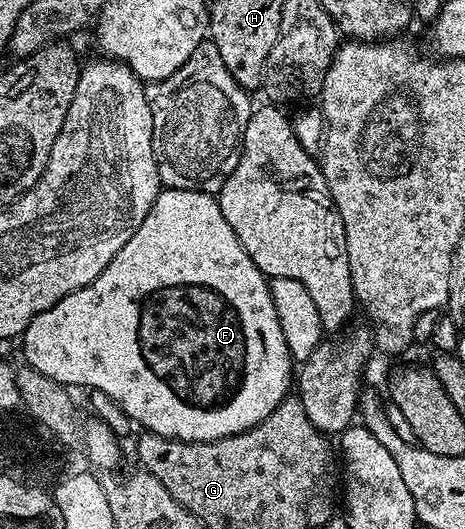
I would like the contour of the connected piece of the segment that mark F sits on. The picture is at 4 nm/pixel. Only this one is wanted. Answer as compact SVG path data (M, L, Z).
M162 188L151 211L147 211L147 219L143 219L135 235L123 243L123 251L107 263L105 270L90 285L59 299L55 307L47 307L47 311L35 315L19 344L25 352L24 364L28 368L66 387L94 385L99 392L106 393L131 420L138 421L142 430L169 437L172 441L214 441L247 431L267 419L267 415L271 415L271 411L275 411L275 407L290 396L295 381L295 362L287 351L287 339L283 339L283 327L279 327L279 315L275 315L275 303L271 303L271 291L265 274L255 267L251 255L243 251L243 243L239 243L235 231L231 231L231 223L223 219L216 196L186 189Z

